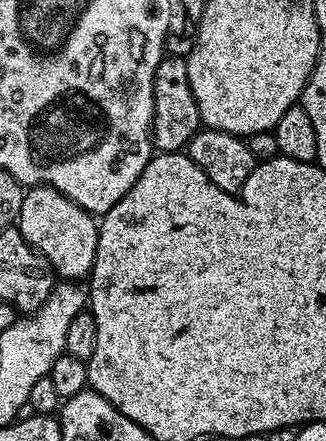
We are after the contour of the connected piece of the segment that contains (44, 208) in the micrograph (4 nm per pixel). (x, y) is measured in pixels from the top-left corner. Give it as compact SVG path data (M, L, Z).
M32 185L23 192L22 206L16 227L20 235L54 268L59 278L81 282L89 278L96 259L99 222L95 214L84 211L68 195L56 191L51 185Z

